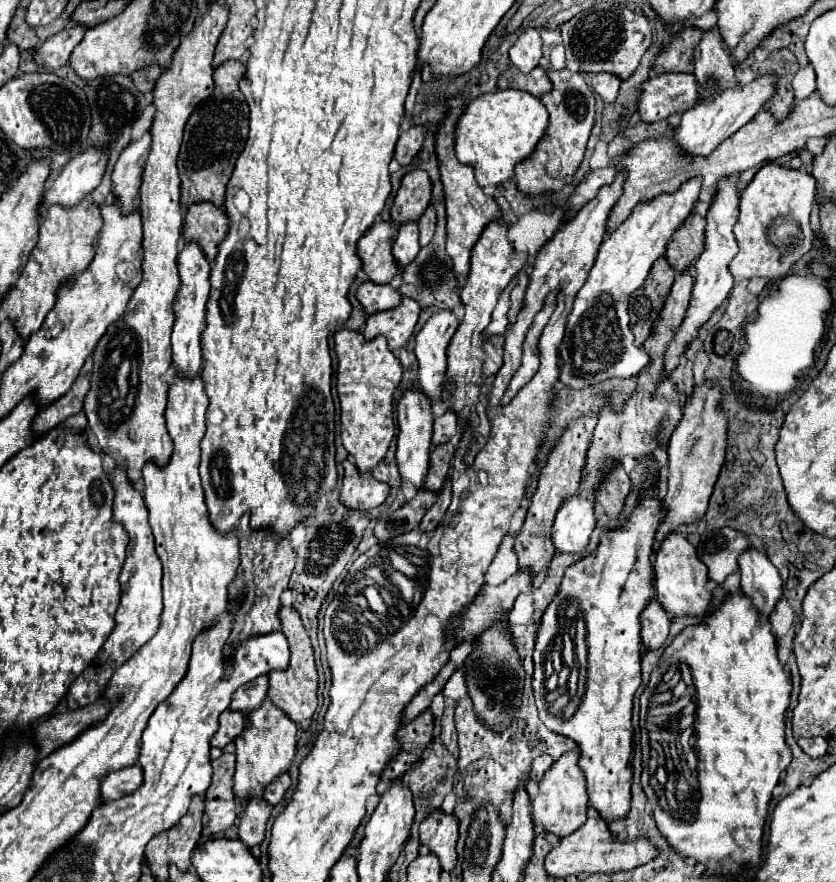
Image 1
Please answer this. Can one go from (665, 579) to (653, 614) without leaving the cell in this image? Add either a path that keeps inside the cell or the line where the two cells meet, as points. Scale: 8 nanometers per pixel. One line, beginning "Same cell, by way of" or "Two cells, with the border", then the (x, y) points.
Two cells, with the border (655, 598), (657, 598), (657, 600), (662, 604), (664, 611), (666, 611), (666, 613), (669, 615), (669, 618), (671, 619)

